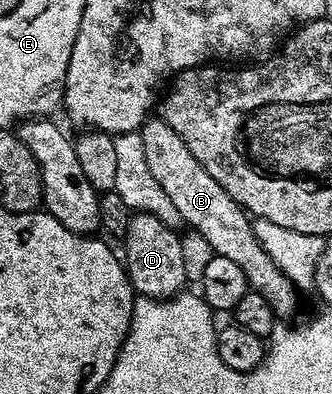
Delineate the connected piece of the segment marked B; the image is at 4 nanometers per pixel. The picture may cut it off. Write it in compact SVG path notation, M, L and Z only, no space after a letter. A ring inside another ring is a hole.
M146 118L139 132L148 168L160 188L167 193L171 204L179 209L182 224L202 234L214 255L222 255L235 261L235 265L243 269L243 277L247 277L249 290L259 293L259 297L264 297L278 320L292 320L289 318L297 311L299 292L287 277L287 273L283 273L283 269L279 269L279 265L271 261L267 249L259 245L253 229L254 220L249 212L230 197L227 189L223 189L223 185L219 185L219 181L215 181L215 177L211 177L211 173L207 173L207 169L203 169L199 161L195 161L195 153L187 149L183 137L179 137L179 133L175 133L175 129L171 129L171 125L167 125L164 119Z

